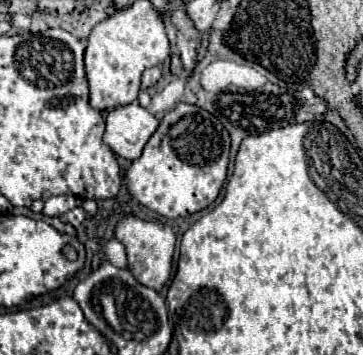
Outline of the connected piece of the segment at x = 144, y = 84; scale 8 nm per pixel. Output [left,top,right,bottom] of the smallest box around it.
[141,66,161,90]

